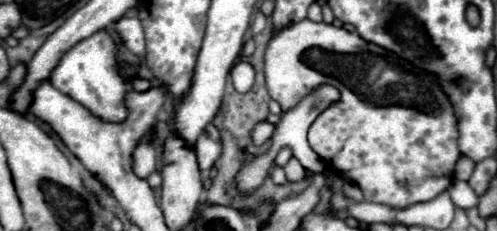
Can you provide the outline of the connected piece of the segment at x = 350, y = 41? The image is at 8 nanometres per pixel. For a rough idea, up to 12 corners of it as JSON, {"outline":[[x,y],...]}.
{"outline":[[308,18],[272,32],[284,110],[340,102],[312,150],[406,208],[450,186],[452,104],[426,72]]}

